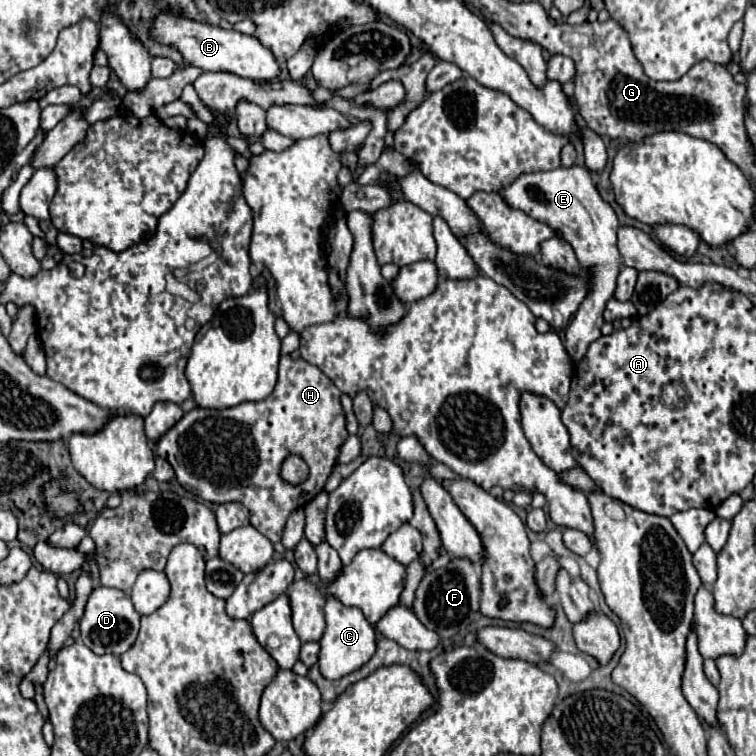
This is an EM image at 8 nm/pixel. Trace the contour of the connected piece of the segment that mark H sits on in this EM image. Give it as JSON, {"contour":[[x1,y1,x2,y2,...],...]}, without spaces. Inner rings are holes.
{"contour":[[285,355,285,357,281,357,281,361,279,361,279,377,277,377,275,391,273,391,267,399,263,399,263,401,247,401,247,403,239,403,239,405,235,405,235,407,219,409,219,411,217,411,217,409,201,409,201,407,195,407,195,409,191,409,189,413,185,413,165,435,161,435,161,437,155,441,155,451,157,451,159,457,163,457,163,459,167,459,167,461,171,463,171,467,175,469,177,481,179,481,189,493,193,493,193,495,199,497,199,477,205,475,205,477,207,477,207,501,211,501,211,503,229,503,229,501,243,503,243,505,249,509,249,513,251,513,251,525,253,525,259,533,263,533,267,539,271,539,273,543,277,543,277,541,281,541,281,533,283,533,283,527,285,527,287,517,301,505,301,495,319,495,319,493,323,491,323,487,325,487,325,481,327,481,329,473,333,471,333,467,335,467,335,463,337,463,339,449,341,449,341,445,345,443,345,439,347,439,347,435,349,435,347,429,345,429,345,413,343,413,343,407,341,407,341,395,343,395,343,393,333,385,333,381,331,381,319,367,315,367,315,365,311,365,311,363,303,361,303,359,291,359,289,355],[289,455,299,455,299,457,309,465,309,477,307,477,307,481,303,481,303,483,299,483,299,485,291,485,291,483,287,483,287,481,281,479,281,463,283,463,283,459,289,457]]}

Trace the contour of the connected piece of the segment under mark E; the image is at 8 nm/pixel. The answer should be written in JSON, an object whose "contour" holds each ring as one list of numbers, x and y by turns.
{"contour":[[577,165,569,169,557,167,547,173,521,175,501,193,503,197,507,197,507,201,511,201,511,205,515,205,515,209,523,209,525,213,531,213,531,217,535,217,537,221,547,221,547,225,551,225,553,229,559,229,563,233,563,239,575,249,581,269,585,269,589,277,591,289,585,301,579,305,575,317,571,319,565,335,571,359,579,361,579,357,583,357,583,353,587,351,587,345,601,337,605,303,613,297,615,279,621,269,617,251,617,215,611,205,605,203,597,193,595,185,591,183,589,171]]}

